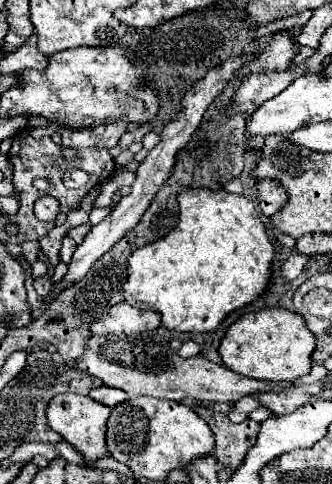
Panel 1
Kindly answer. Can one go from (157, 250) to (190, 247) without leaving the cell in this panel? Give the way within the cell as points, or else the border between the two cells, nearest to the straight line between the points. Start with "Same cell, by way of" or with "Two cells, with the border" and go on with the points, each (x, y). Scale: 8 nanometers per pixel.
Same cell, by way of (174, 250)

